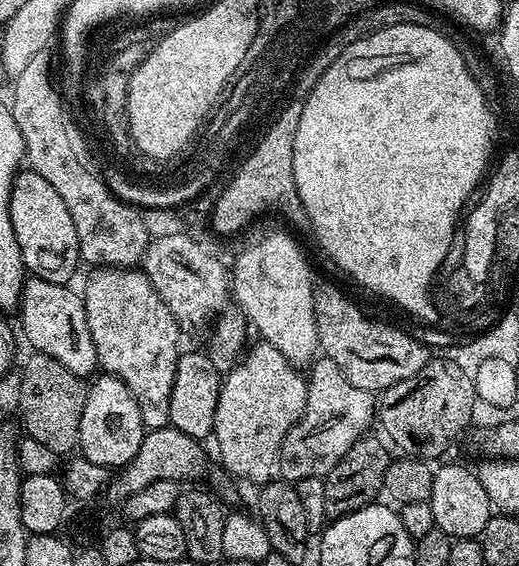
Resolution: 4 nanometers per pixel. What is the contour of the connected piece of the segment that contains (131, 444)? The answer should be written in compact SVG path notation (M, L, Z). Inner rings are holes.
M102 373L100 377L94 377L87 386L89 395L83 408L83 420L79 420L79 454L91 460L91 464L120 468L139 452L139 444L143 444L147 429L127 384L113 374Z

